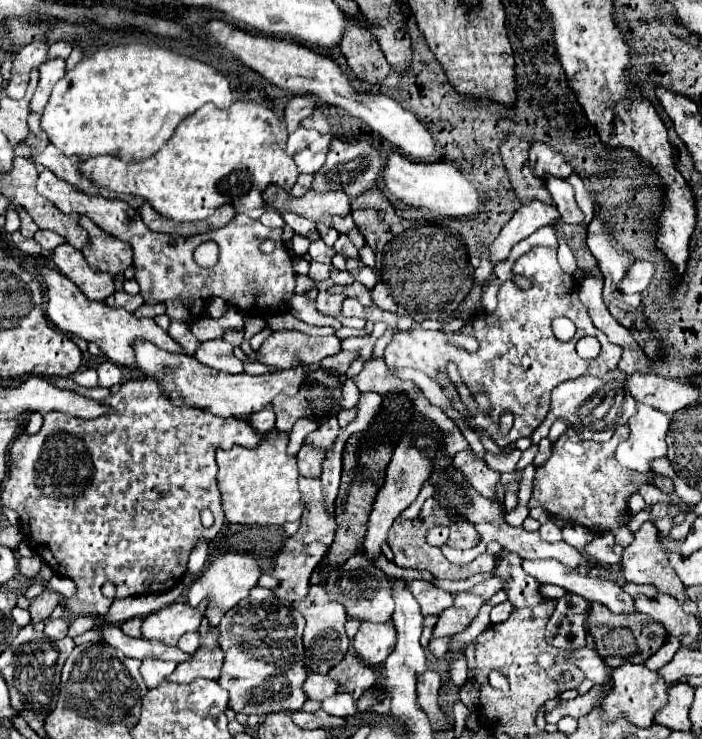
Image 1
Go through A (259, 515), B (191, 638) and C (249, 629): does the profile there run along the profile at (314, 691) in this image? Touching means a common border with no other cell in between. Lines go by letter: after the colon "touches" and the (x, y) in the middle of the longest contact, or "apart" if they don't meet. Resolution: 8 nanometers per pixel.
A: apart
B: apart
C: touches (302, 685)

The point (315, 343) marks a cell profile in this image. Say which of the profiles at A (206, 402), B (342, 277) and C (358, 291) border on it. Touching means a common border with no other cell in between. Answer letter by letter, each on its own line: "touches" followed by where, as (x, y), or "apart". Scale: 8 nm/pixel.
A: touches (292, 365)
B: apart
C: apart

